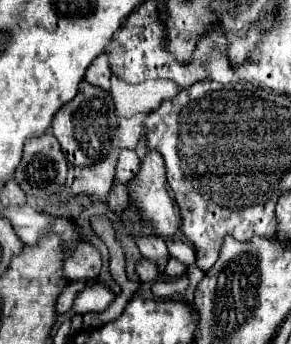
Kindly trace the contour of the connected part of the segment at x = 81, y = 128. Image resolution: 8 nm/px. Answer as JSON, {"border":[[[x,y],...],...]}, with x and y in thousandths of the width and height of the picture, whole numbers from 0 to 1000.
{"border":[[[296,235],[268,247],[268,276],[206,311],[206,323],[186,334],[179,352],[179,387],[206,410],[213,439],[241,480],[254,485],[316,485],[371,456],[385,439],[385,404],[405,369],[399,346],[399,311],[371,265],[323,253]]]}

